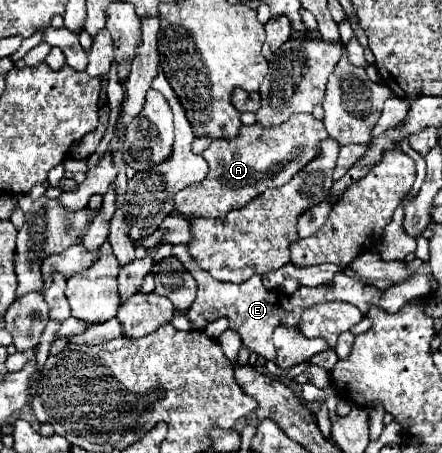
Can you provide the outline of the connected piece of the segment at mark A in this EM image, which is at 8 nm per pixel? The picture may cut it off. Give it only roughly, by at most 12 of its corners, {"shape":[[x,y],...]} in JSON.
{"shape":[[313,114],[243,126],[203,152],[207,178],[175,194],[185,216],[225,218],[321,154]]}

